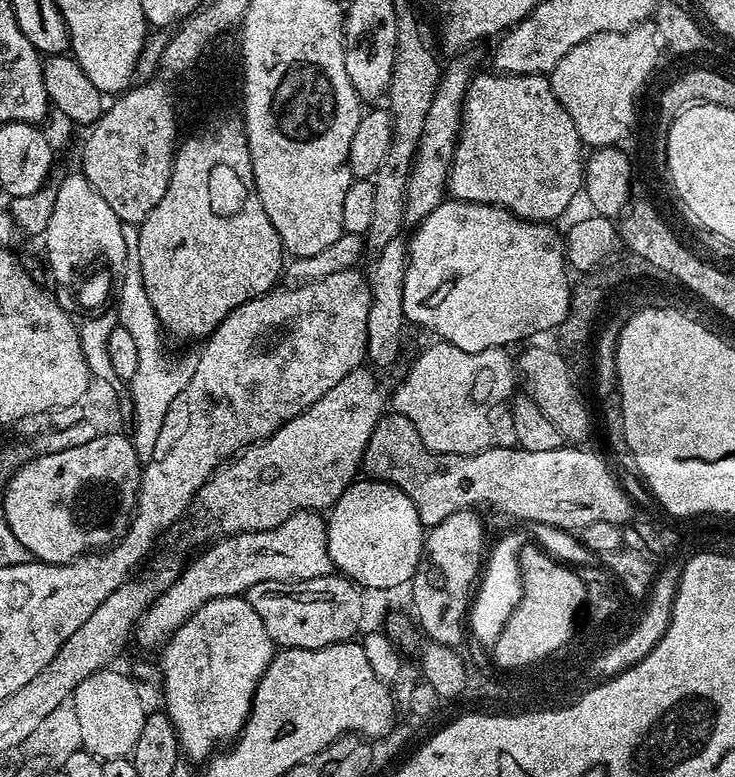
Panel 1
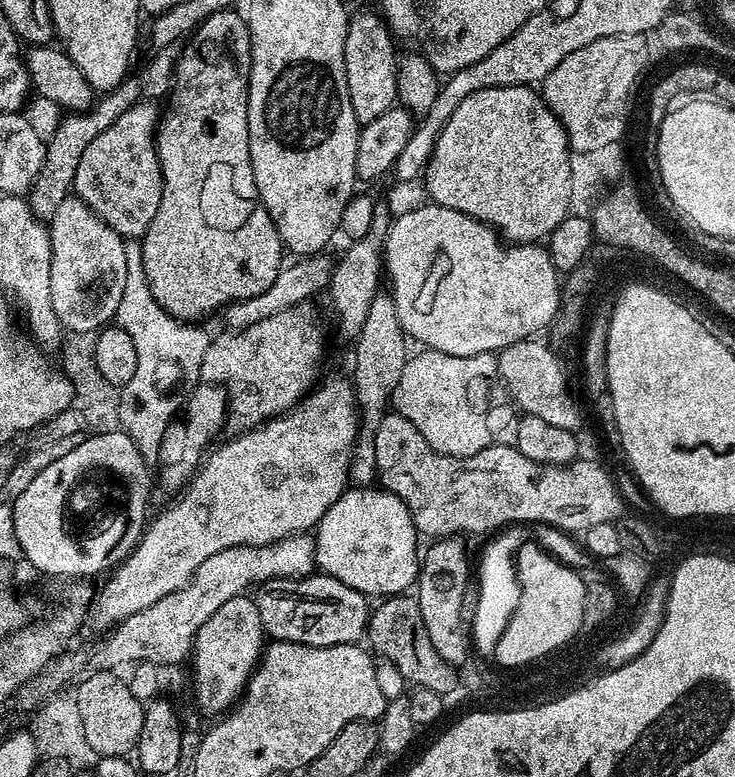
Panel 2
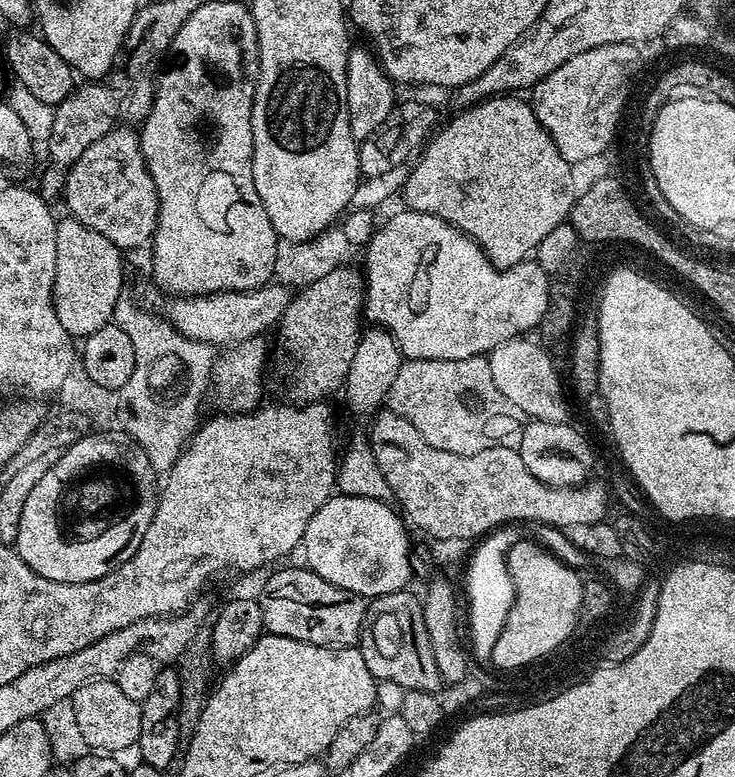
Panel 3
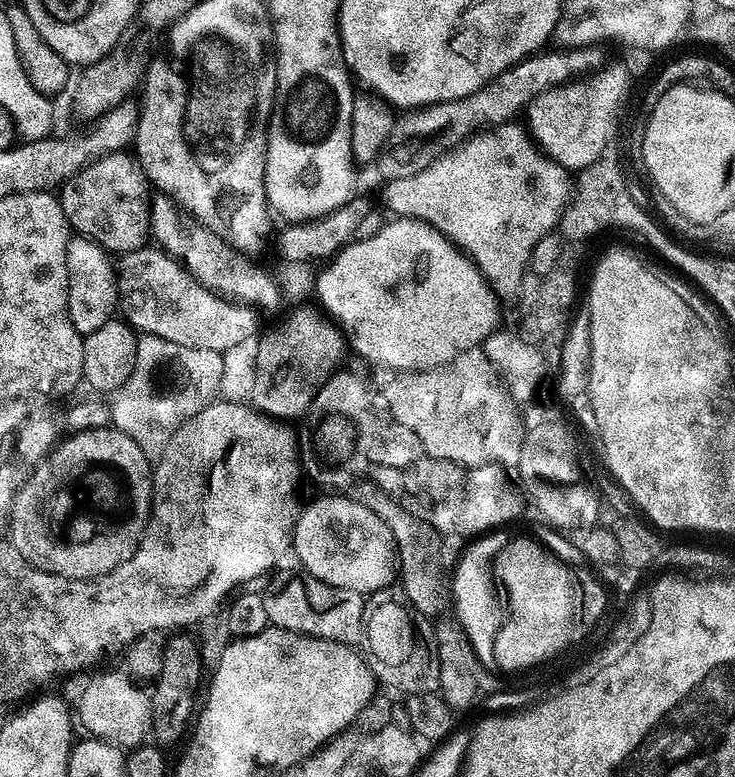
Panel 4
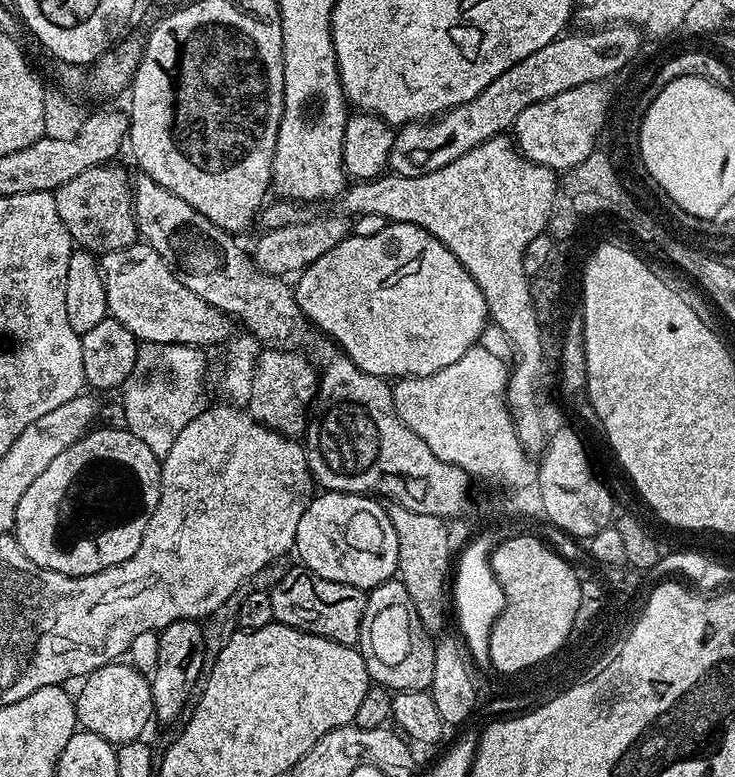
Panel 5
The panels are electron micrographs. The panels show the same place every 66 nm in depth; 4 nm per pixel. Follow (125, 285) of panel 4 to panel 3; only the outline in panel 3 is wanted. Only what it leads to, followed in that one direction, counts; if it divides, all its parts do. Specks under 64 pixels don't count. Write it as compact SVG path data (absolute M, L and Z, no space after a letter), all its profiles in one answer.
M269 282L263 288L256 288L252 292L211 292L209 296L172 296L169 299L166 318L186 338L213 346L219 346L219 344L231 346L263 337L267 328L275 329L292 298L293 293L277 282Z

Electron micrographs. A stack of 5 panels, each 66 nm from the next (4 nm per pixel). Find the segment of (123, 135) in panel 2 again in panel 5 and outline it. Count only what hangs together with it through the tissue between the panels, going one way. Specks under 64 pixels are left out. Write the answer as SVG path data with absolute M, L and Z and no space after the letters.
M109 162L94 165L94 167L82 171L82 174L78 174L76 178L72 178L70 182L60 185L54 193L58 206L58 218L62 218L62 222L68 233L72 235L73 241L81 249L93 254L122 250L126 246L137 243L138 240L133 204L133 181L130 179L130 174L128 176L127 170L119 168L116 164L118 163Z

